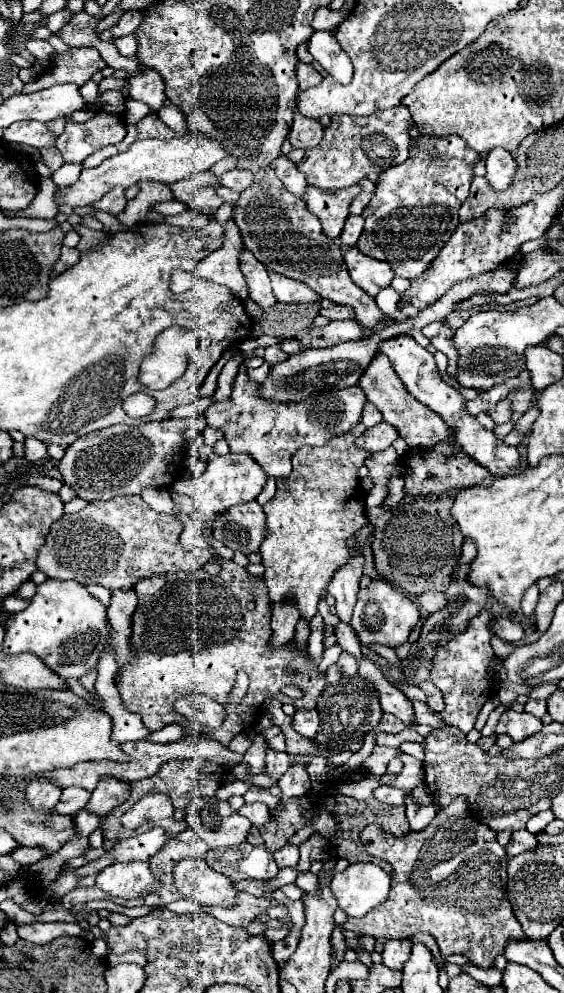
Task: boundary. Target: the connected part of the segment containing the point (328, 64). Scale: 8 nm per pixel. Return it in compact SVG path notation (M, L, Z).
M328 30L314 32L312 38L308 40L308 50L310 50L312 58L316 62L320 62L320 66L330 76L334 76L336 82L348 84L352 80L352 72L354 72L352 62L344 54L344 50L340 48L340 44L336 42L332 32L328 32Z

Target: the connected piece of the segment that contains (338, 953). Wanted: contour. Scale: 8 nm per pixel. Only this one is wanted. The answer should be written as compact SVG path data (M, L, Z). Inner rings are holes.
M336 924L332 932L331 944L333 948L333 958L337 960L338 963L341 963L344 960L344 954L347 951L345 945L345 938L343 935L343 927Z

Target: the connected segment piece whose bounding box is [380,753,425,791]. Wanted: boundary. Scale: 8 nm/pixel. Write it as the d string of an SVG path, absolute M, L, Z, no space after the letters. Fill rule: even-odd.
M406 753L399 754L397 757L403 759L403 771L397 776L385 773L381 776L380 783L382 785L390 784L391 786L396 786L396 788L410 791L424 784L425 776L423 764Z

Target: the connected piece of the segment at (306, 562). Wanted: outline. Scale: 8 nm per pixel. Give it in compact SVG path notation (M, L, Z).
M358 422L358 424L356 424L348 434L340 434L340 436L336 436L336 438L330 438L324 446L300 446L300 450L296 450L296 454L292 456L292 466L294 466L292 474L290 474L288 478L284 478L284 480L282 480L282 478L276 480L278 490L276 490L274 498L272 498L268 504L264 504L264 512L266 512L266 538L264 538L264 542L260 544L260 554L262 554L262 564L264 564L264 568L266 568L266 572L264 572L262 578L264 578L264 584L266 584L266 588L268 588L268 598L270 598L272 604L292 600L292 604L300 610L302 620L306 620L306 622L310 622L310 620L316 616L320 596L322 596L322 592L326 590L326 584L330 582L332 574L334 574L342 564L348 562L350 548L348 548L346 540L348 540L350 536L354 536L354 534L356 534L356 532L358 532L358 530L368 522L368 520L366 520L366 508L364 508L362 492L358 494L358 468L360 468L360 466L364 464L364 460L368 458L368 452L366 452L366 450L360 450L360 448L354 446L354 440L356 440L364 430L366 430L366 426L364 426L362 422Z

